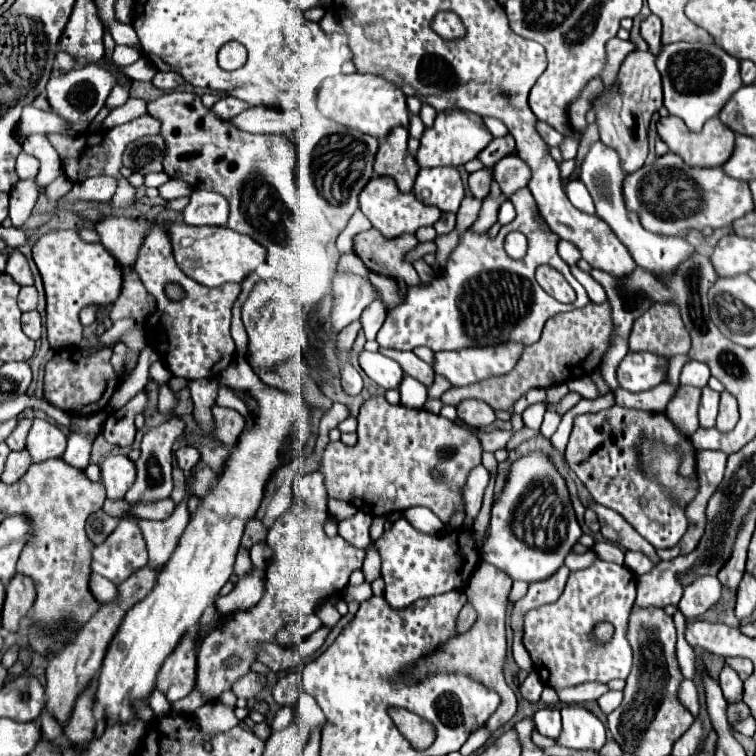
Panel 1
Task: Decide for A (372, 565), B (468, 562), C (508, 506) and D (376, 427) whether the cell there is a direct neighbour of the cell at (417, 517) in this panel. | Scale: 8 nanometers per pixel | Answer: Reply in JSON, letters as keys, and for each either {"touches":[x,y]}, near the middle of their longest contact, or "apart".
{"A":"apart","B":{"touches":[420,529]},"C":"apart","D":{"touches":[430,510]}}

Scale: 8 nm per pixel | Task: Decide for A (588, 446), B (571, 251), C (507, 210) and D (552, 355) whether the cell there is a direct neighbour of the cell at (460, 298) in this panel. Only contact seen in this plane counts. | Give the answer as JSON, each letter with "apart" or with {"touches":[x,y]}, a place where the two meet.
{"A":"apart","B":{"touches":[559,255]},"C":{"touches":[515,213]},"D":{"touches":[551,317]}}

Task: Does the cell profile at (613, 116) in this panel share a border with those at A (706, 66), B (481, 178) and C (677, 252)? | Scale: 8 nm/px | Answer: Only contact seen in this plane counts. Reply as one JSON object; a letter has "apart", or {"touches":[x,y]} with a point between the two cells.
{"A":{"touches":[661,79]},"B":"apart","C":{"touches":[616,152]}}

